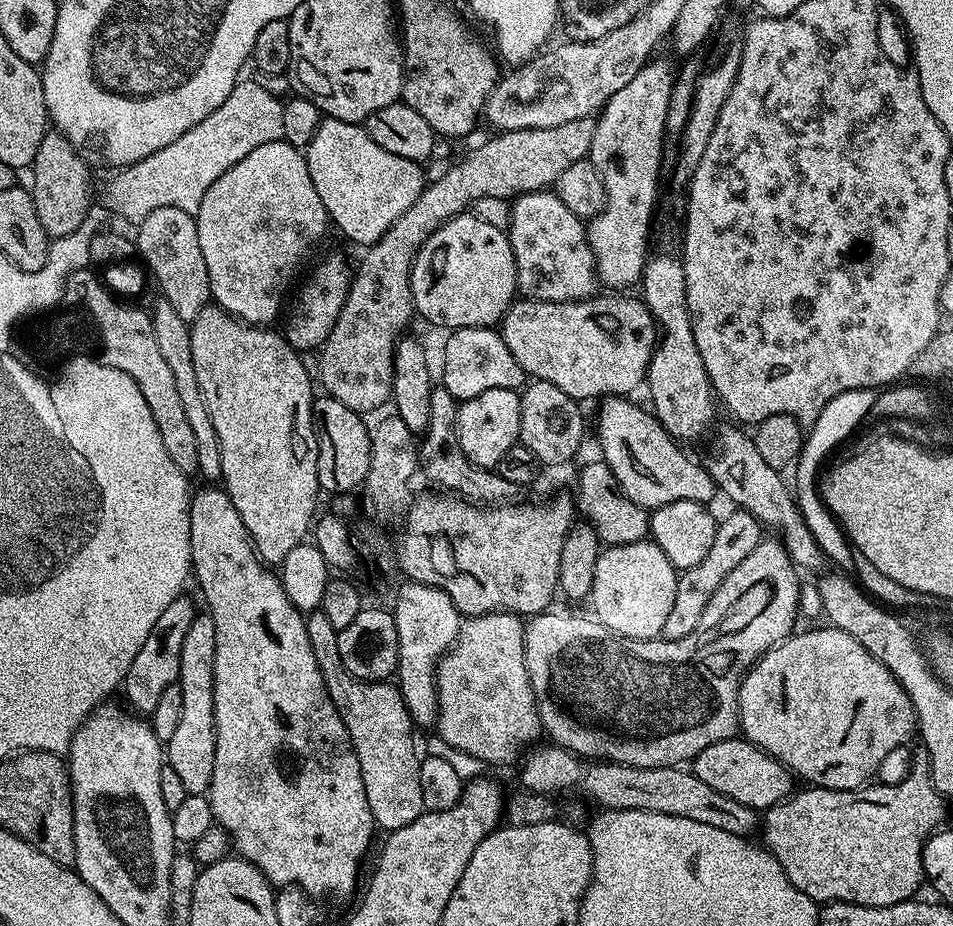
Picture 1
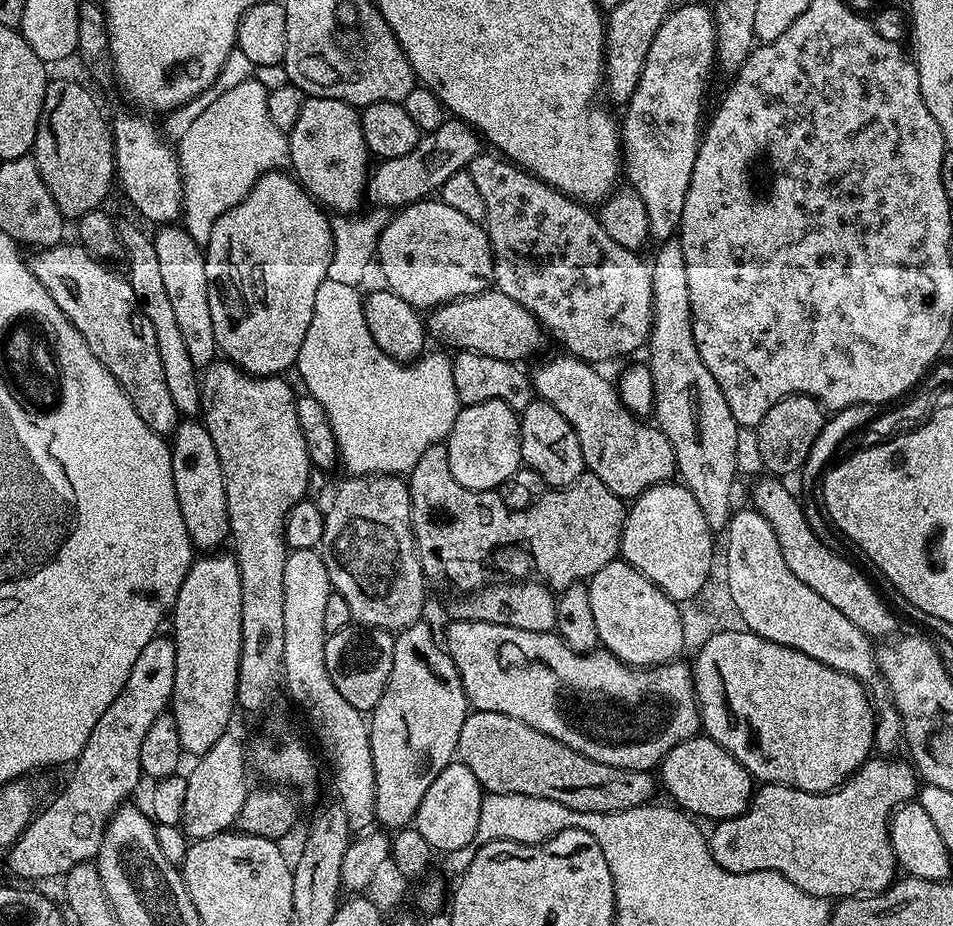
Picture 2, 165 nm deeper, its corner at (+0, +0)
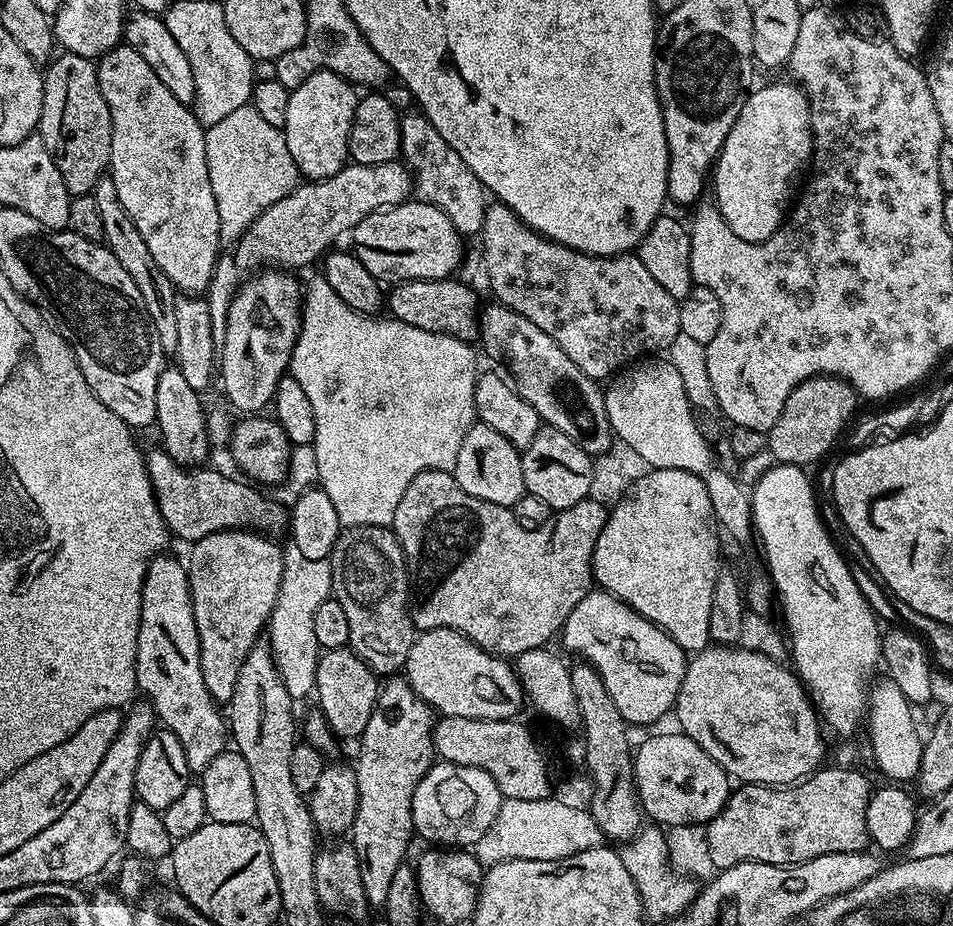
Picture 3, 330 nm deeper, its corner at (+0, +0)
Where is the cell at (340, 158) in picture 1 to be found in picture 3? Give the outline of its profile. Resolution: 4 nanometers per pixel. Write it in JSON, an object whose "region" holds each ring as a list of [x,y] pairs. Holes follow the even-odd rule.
{"region":[[[333,72],[310,74],[310,78],[302,82],[302,86],[291,89],[290,106],[286,110],[286,126],[282,131],[286,138],[286,150],[290,150],[290,158],[294,158],[301,177],[309,181],[325,180],[341,172],[345,164],[349,163],[348,139],[350,138],[350,126],[354,122],[357,99],[357,89]]]}

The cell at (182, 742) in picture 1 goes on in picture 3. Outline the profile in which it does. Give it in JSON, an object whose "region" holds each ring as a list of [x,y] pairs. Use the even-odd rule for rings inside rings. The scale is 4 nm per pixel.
{"region":[[[231,528],[191,545],[186,567],[194,622],[198,626],[202,678],[206,681],[206,690],[210,690],[217,702],[231,701],[238,670],[242,670],[246,656],[272,619],[286,555],[285,549],[280,549],[276,543],[275,539],[261,533]]]}

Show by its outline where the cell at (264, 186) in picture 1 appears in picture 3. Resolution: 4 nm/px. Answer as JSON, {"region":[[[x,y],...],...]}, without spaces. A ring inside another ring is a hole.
{"region":[[[288,270],[261,271],[255,278],[245,279],[230,302],[224,342],[218,348],[218,374],[224,382],[224,392],[229,400],[227,403],[237,413],[263,413],[264,407],[273,403],[278,382],[289,371],[302,319],[302,284],[292,276],[295,275]]]}

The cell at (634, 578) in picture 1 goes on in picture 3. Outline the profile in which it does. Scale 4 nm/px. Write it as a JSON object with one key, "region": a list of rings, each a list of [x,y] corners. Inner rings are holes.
{"region":[[[593,590],[570,610],[562,629],[564,644],[581,661],[595,668],[602,678],[618,714],[629,725],[652,724],[676,707],[678,690],[688,669],[689,657],[654,622],[642,618],[626,602],[614,598],[609,592]]]}

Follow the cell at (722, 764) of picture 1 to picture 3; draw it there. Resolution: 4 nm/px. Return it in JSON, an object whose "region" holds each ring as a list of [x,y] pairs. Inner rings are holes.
{"region":[[[679,730],[652,736],[642,741],[640,748],[638,744],[632,762],[632,779],[636,781],[636,795],[643,815],[647,819],[649,816],[653,825],[667,826],[669,829],[687,824],[707,825],[709,820],[713,820],[724,809],[724,803],[730,795],[728,773],[722,766],[718,766],[718,762],[714,762],[714,758],[710,758],[710,754],[706,754],[706,750],[702,750],[702,746],[698,746],[698,742]]]}

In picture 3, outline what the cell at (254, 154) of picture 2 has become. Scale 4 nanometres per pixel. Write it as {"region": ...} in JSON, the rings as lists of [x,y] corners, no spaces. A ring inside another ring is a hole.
{"region":[[[251,106],[234,110],[222,122],[208,126],[204,141],[210,190],[214,190],[214,202],[218,202],[220,242],[234,246],[266,209],[300,187],[302,177],[290,150],[286,150],[283,131],[270,126]]]}

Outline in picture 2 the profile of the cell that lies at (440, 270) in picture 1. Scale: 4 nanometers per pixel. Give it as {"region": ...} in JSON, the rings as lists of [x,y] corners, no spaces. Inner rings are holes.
{"region":[[[438,198],[416,200],[399,209],[378,238],[376,260],[388,283],[385,284],[387,291],[398,294],[398,298],[406,298],[406,302],[417,310],[431,310],[437,304],[449,304],[451,300],[482,294],[494,284],[496,259],[492,257],[492,247],[483,223],[466,218],[466,214],[454,210],[454,206],[446,206]]]}

